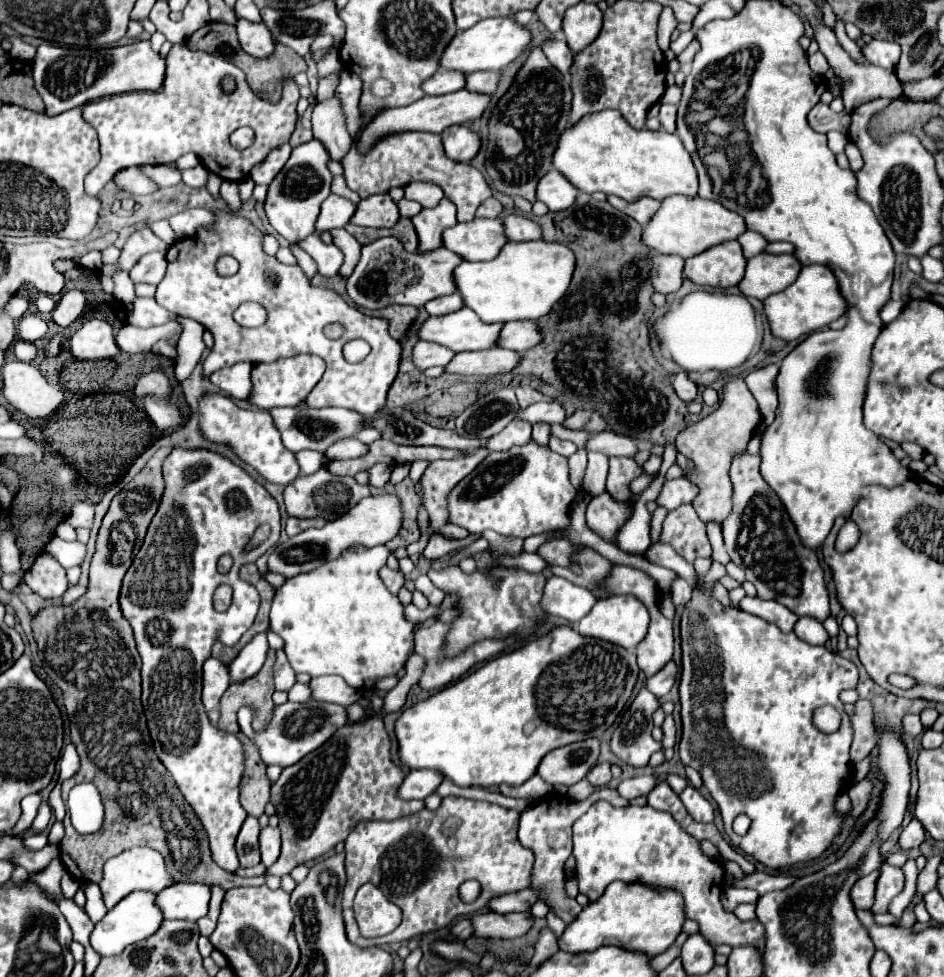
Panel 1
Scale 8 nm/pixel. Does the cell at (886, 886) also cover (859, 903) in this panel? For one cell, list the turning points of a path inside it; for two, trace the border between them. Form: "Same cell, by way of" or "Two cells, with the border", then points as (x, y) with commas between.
Two cells, with the border (871, 911), (874, 903), (875, 885), (879, 876), (879, 871)

